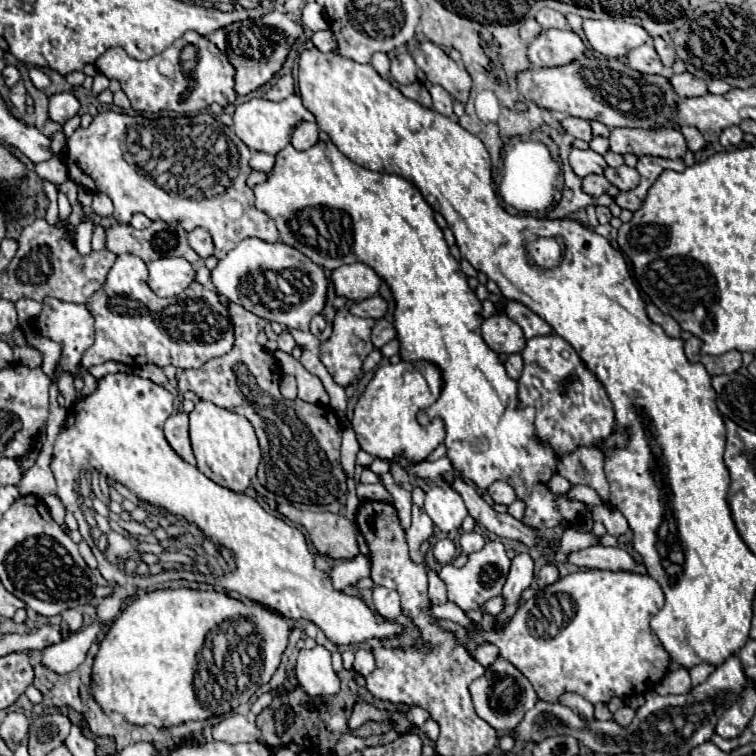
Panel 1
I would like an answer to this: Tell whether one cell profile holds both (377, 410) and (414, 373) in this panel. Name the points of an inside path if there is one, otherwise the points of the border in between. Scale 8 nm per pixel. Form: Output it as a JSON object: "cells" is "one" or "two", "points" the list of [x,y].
{"cells":"one","points":[[383,408],[412,386]]}

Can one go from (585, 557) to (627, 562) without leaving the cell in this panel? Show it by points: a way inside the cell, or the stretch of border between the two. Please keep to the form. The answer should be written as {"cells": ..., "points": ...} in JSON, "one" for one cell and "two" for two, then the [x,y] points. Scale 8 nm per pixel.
{"cells":"one","points":[[605,565]]}

